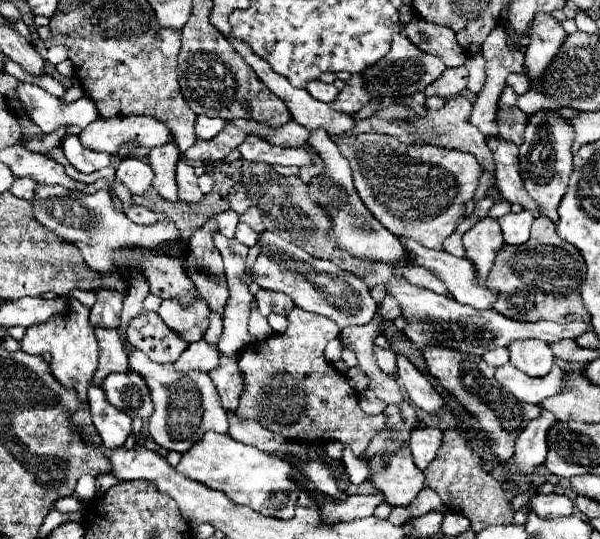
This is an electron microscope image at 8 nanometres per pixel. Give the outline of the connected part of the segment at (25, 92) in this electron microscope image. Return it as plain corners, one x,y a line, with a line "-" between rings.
19,82
17,98
21,104
29,108
29,116
33,122
45,132
51,134
59,126
89,126
93,120
97,120
97,108
91,98
83,96
77,102
63,104
59,98
51,96
43,88
35,84

